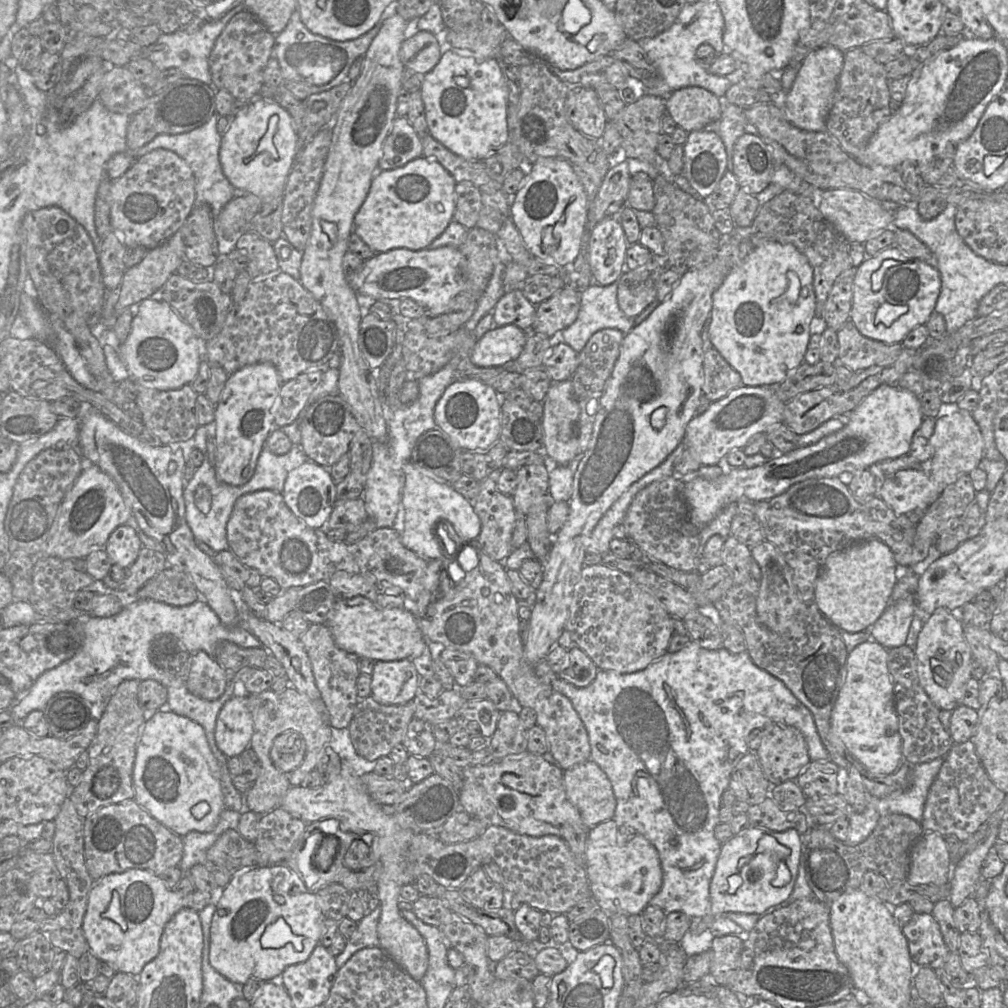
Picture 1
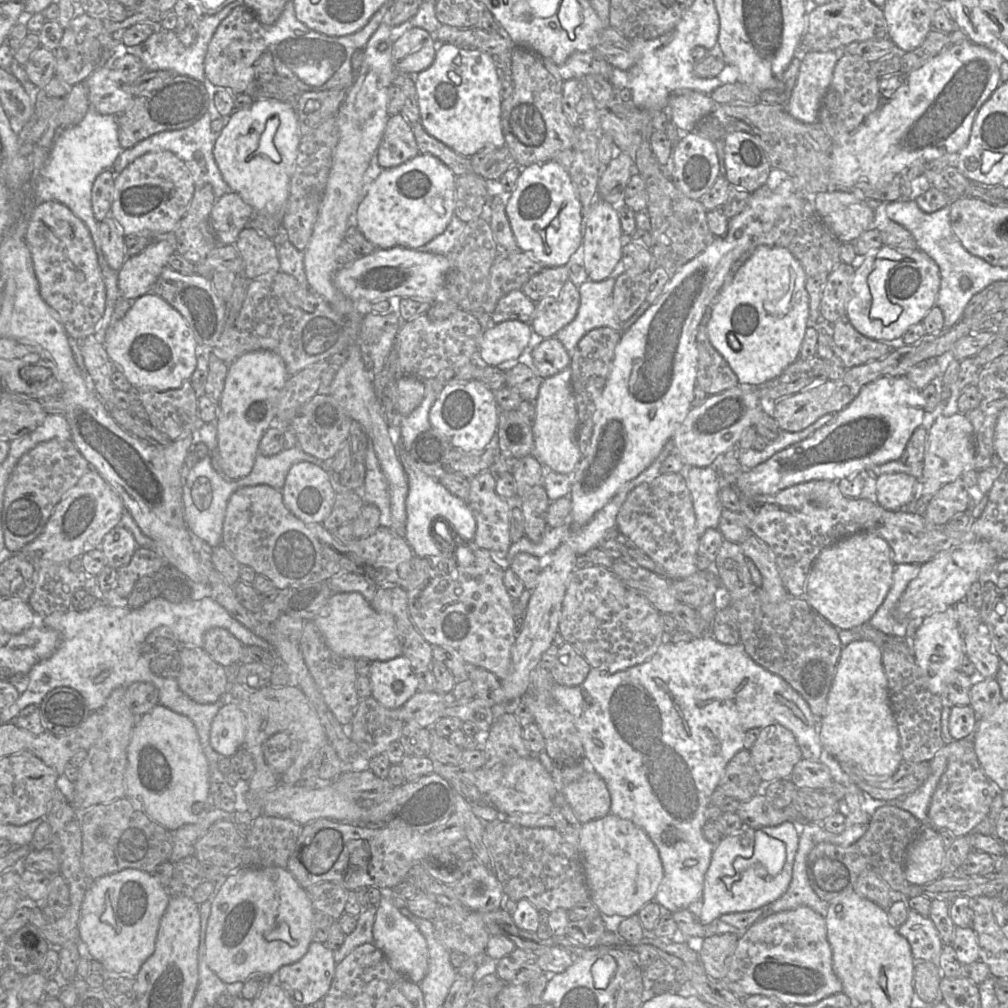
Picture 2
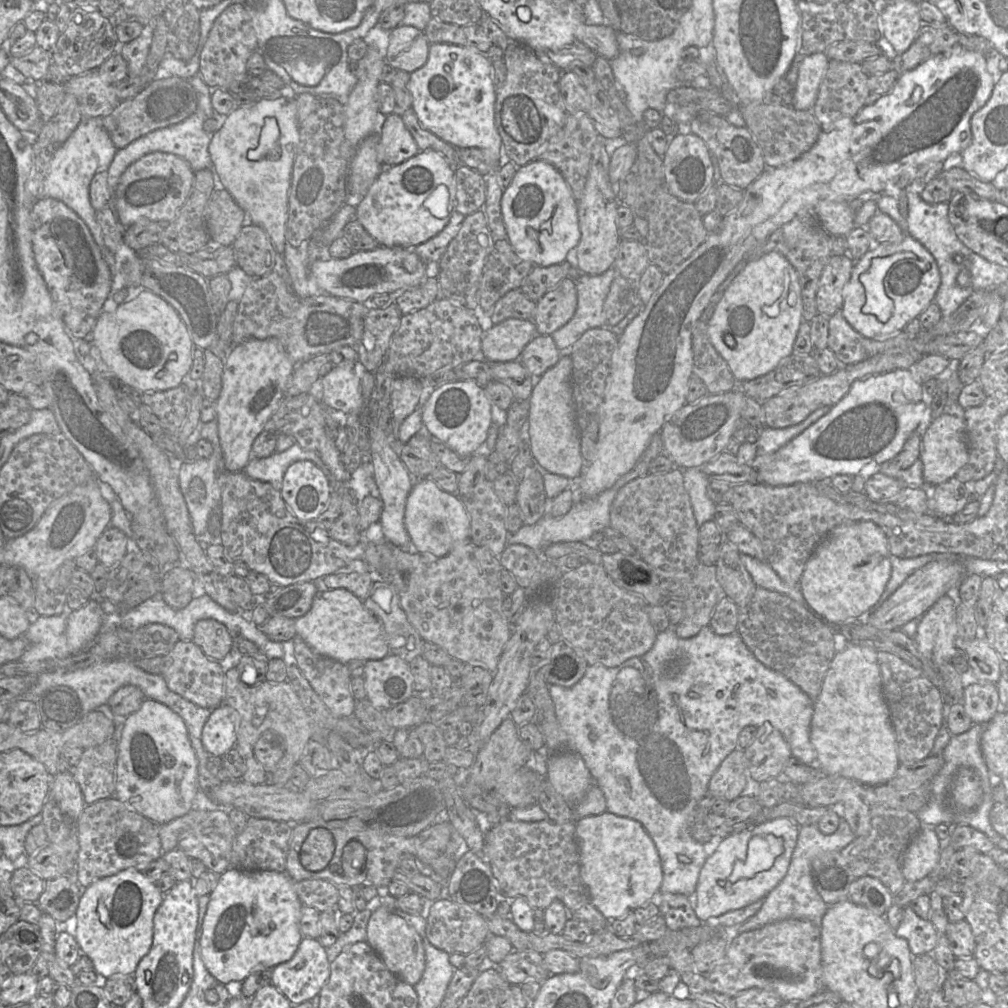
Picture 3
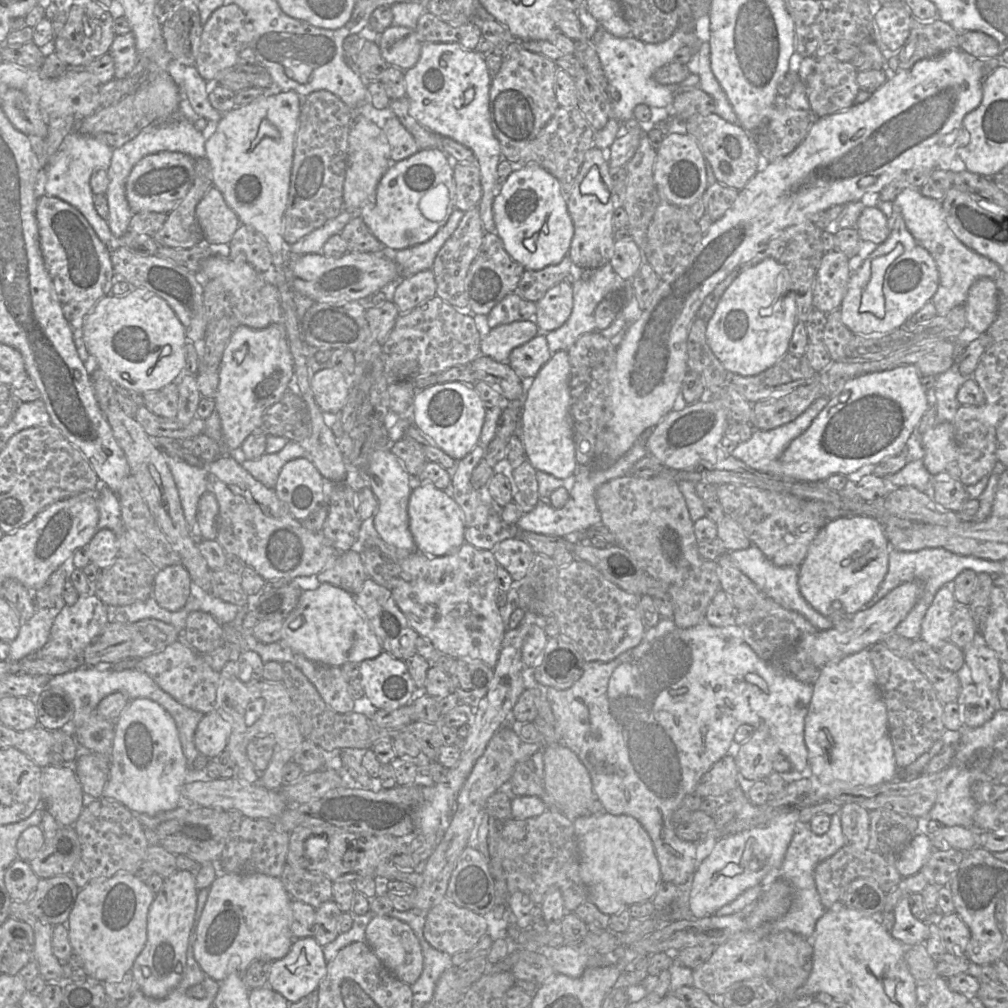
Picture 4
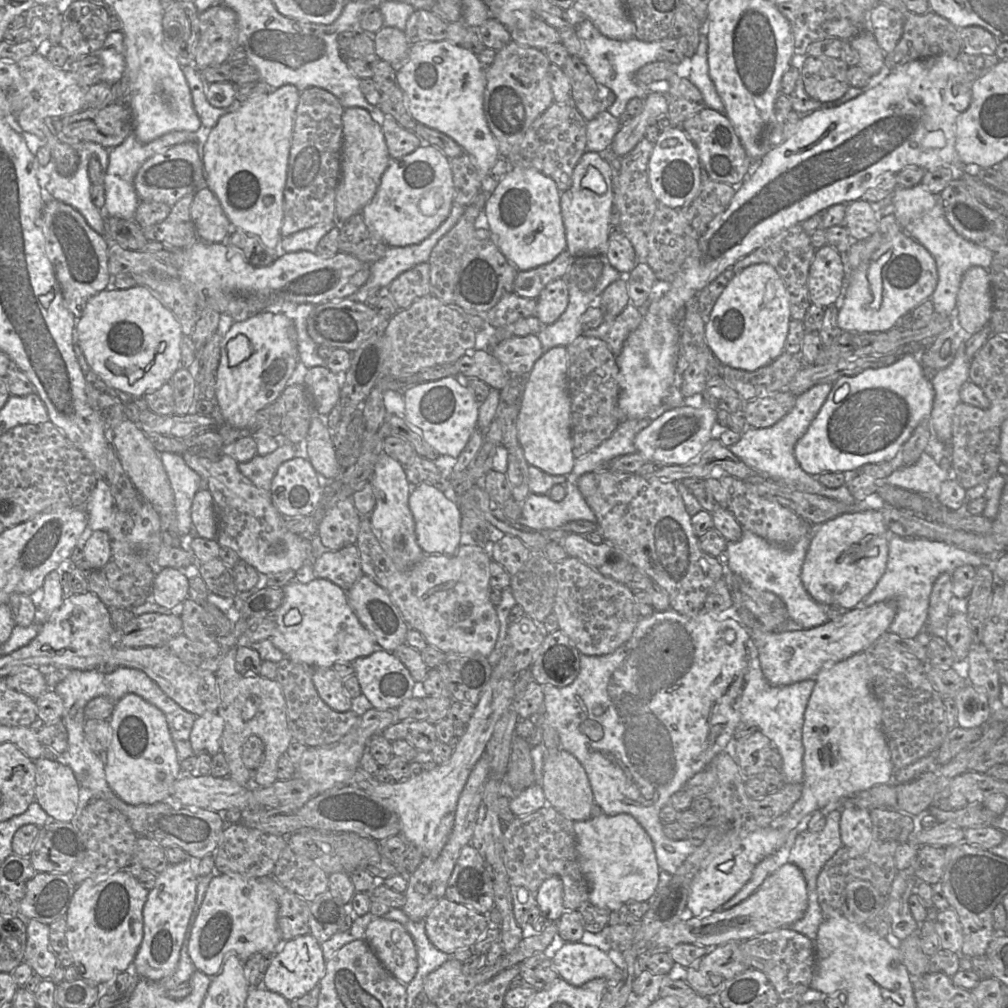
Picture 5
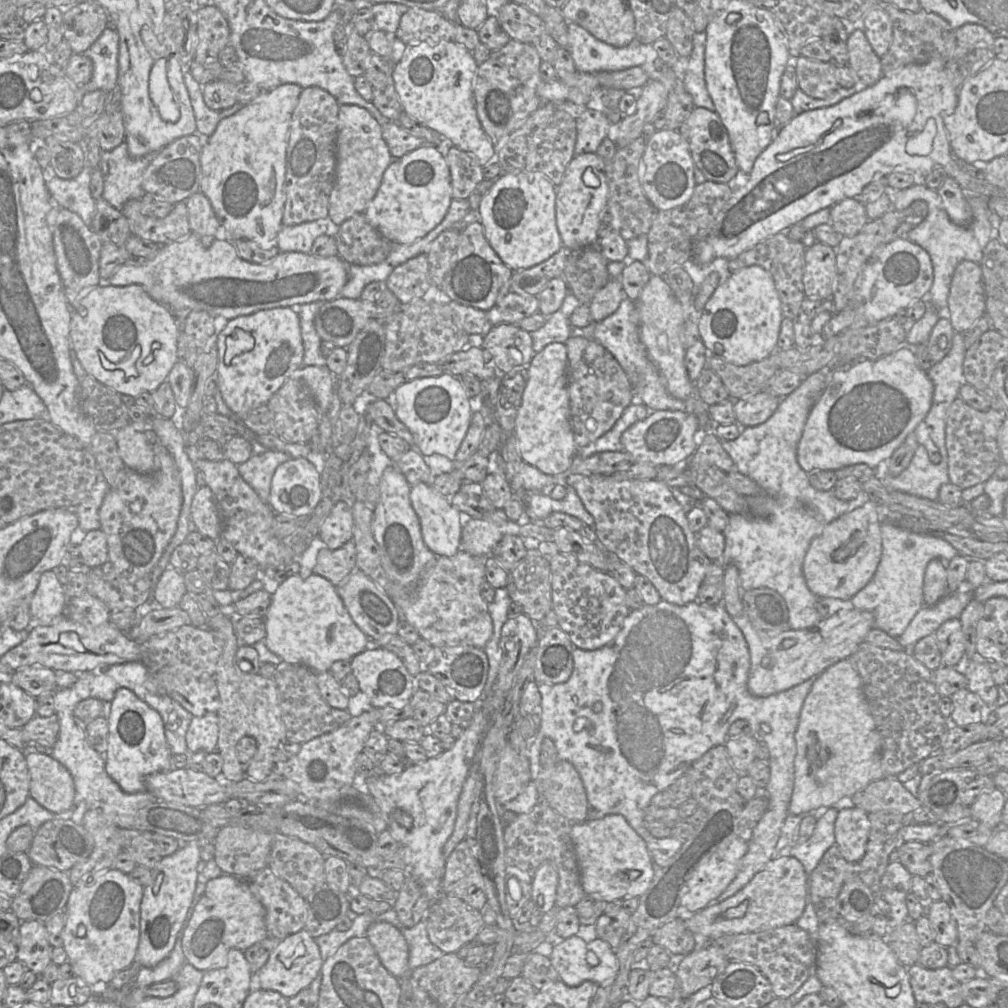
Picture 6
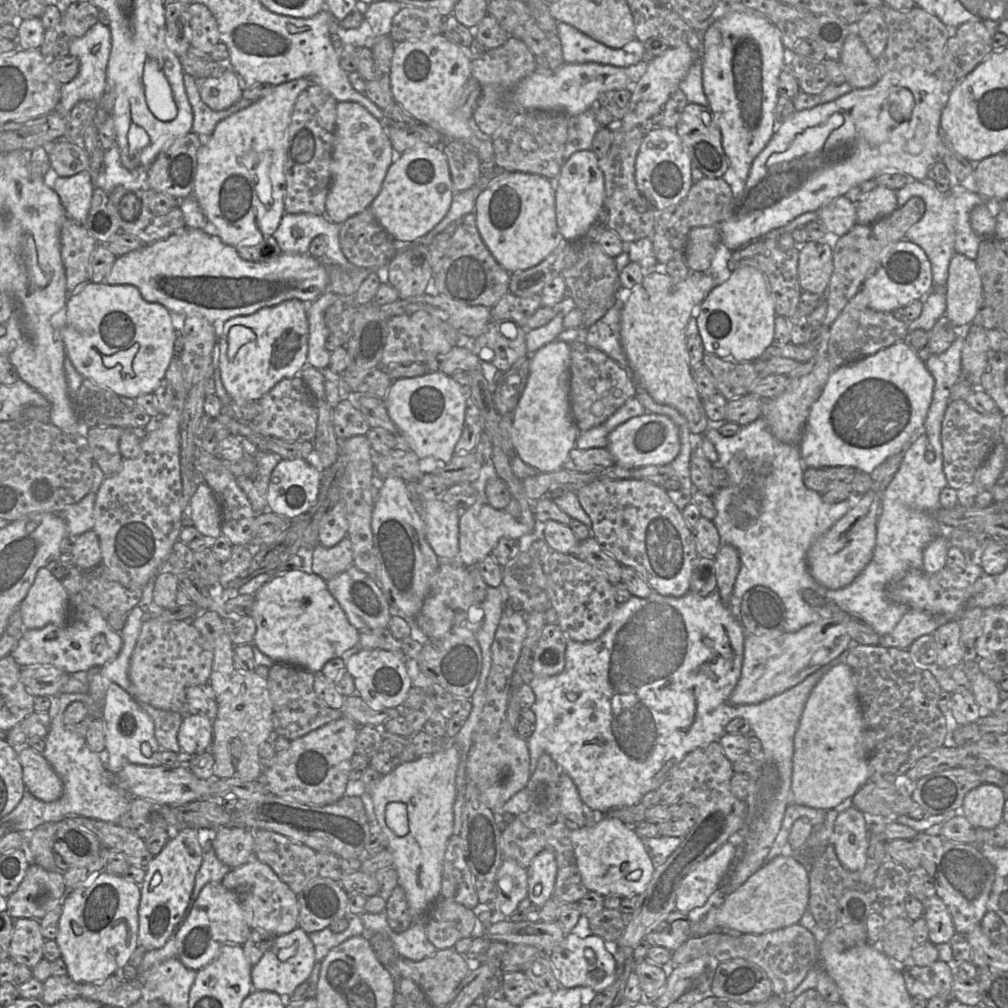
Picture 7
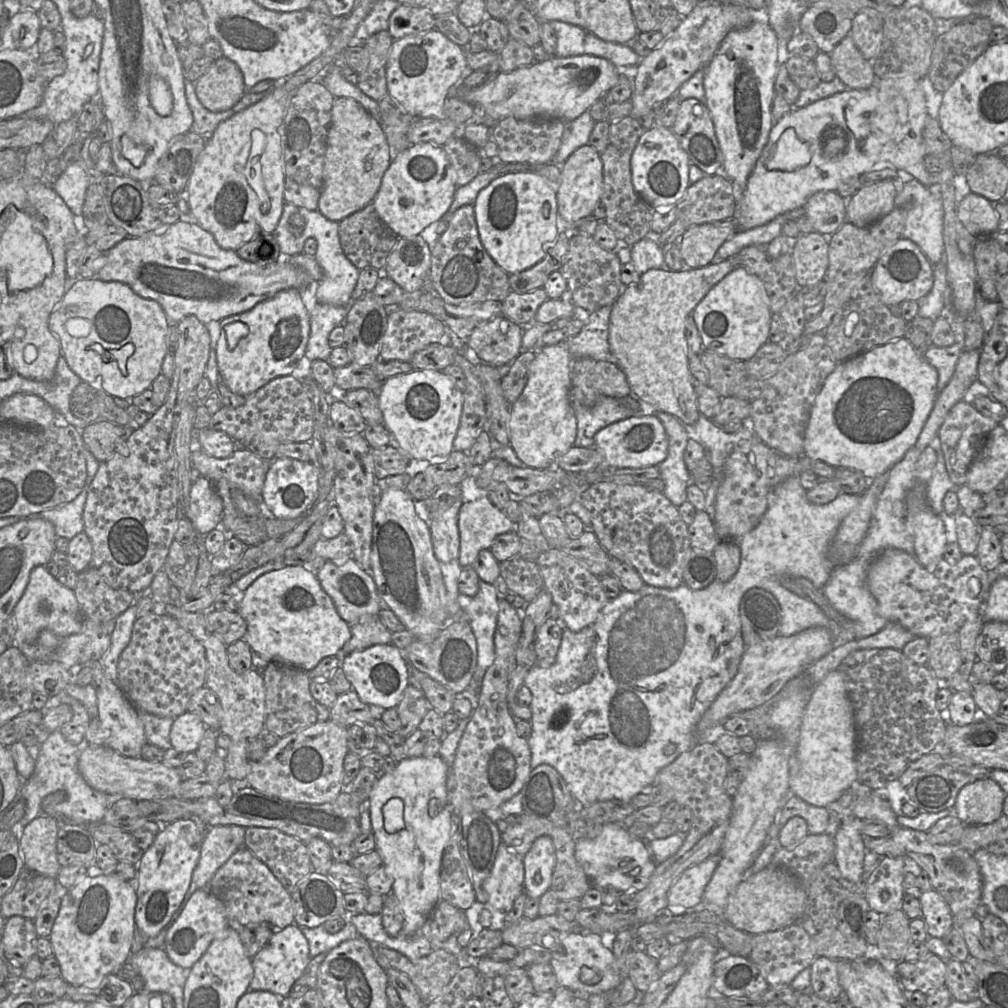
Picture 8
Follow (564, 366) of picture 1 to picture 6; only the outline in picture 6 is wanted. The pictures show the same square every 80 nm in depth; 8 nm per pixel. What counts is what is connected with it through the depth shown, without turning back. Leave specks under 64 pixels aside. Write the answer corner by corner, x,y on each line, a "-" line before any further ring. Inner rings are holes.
517,324
493,325
484,336
482,350
485,361
493,360
504,373
512,369
528,369
536,354
530,333

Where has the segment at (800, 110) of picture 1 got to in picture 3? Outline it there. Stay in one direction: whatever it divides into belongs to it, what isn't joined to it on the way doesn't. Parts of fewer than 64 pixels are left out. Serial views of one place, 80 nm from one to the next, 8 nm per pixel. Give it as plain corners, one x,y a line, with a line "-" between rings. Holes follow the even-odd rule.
824,52
804,56
798,68
798,79
793,90
792,107
797,110
812,110
818,90
829,65

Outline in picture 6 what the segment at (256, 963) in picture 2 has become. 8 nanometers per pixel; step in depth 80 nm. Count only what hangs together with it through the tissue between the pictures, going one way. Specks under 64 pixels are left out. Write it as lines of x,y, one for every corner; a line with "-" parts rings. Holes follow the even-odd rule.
221,875
209,880
183,934
182,948
187,962
202,972
225,967
230,949
236,948
244,951
269,936
265,915
264,906
252,893
247,880
232,875

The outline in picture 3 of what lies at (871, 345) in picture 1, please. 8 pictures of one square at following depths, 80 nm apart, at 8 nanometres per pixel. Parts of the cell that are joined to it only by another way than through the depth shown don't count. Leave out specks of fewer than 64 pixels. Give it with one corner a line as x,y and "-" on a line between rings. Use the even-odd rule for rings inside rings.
841,311
829,317
828,348
835,354
842,365
856,364
868,358
863,347
863,339
864,337
846,321

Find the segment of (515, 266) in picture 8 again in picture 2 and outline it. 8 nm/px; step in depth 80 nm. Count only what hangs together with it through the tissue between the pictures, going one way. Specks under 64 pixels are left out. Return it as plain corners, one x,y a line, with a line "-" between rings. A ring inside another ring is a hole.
556,161
521,167
517,187
510,194
505,209
519,249
539,261
543,267
564,266
582,243
583,216
578,192
568,172

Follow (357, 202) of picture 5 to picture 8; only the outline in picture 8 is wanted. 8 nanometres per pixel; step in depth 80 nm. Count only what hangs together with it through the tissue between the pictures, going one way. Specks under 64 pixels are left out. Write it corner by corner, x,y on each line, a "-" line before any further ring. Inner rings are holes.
335,98
327,135
323,188
318,211
330,221
340,222
370,204
391,164
391,151
379,122
356,100

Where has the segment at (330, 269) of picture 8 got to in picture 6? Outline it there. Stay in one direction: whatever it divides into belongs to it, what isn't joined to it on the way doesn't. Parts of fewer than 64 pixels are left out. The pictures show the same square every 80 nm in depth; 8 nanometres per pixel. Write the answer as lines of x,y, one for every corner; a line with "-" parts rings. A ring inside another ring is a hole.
329,217
294,226
283,226
277,236
277,247
280,252
311,253
315,239
321,235
335,237
338,231

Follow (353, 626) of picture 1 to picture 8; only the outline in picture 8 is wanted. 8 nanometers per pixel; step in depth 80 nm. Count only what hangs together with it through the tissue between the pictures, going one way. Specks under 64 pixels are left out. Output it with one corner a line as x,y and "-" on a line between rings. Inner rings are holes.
288,566
280,570
267,572
258,577
244,592
242,600
239,604
237,612
243,617
246,622
247,630
243,637
252,651
258,653
264,660
270,663
277,663
284,666
301,669
309,672
317,666
317,664
325,657
334,657
340,649
349,641
351,637
351,626
346,623
338,614
331,597
323,590
316,575
308,572
301,566

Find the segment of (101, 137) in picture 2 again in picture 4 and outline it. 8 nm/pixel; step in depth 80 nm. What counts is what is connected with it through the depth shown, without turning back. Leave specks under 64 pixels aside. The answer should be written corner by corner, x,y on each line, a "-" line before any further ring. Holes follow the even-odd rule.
73,131
67,135
57,153
48,160
45,195
59,198
75,207
89,222
99,239
110,249
118,241
114,238
110,226
96,211
94,194
90,185
91,175
95,169
108,171
112,160
113,148
94,137

